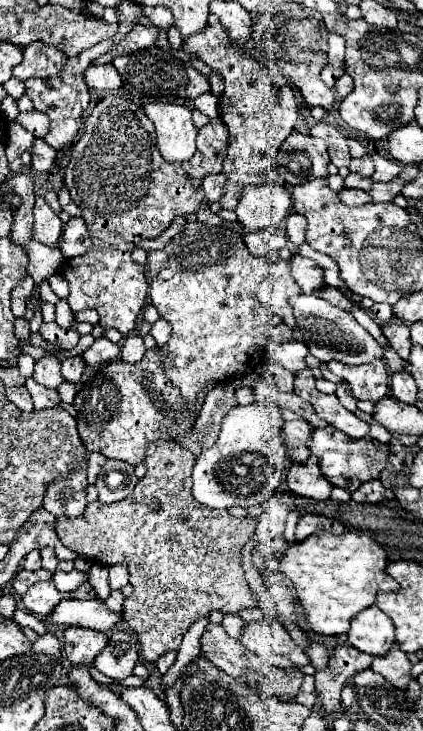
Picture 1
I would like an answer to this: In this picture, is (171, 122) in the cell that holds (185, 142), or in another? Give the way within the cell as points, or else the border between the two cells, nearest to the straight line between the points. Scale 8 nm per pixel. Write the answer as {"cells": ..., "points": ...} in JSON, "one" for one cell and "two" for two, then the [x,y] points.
{"cells":"one","points":[[180,131]]}

